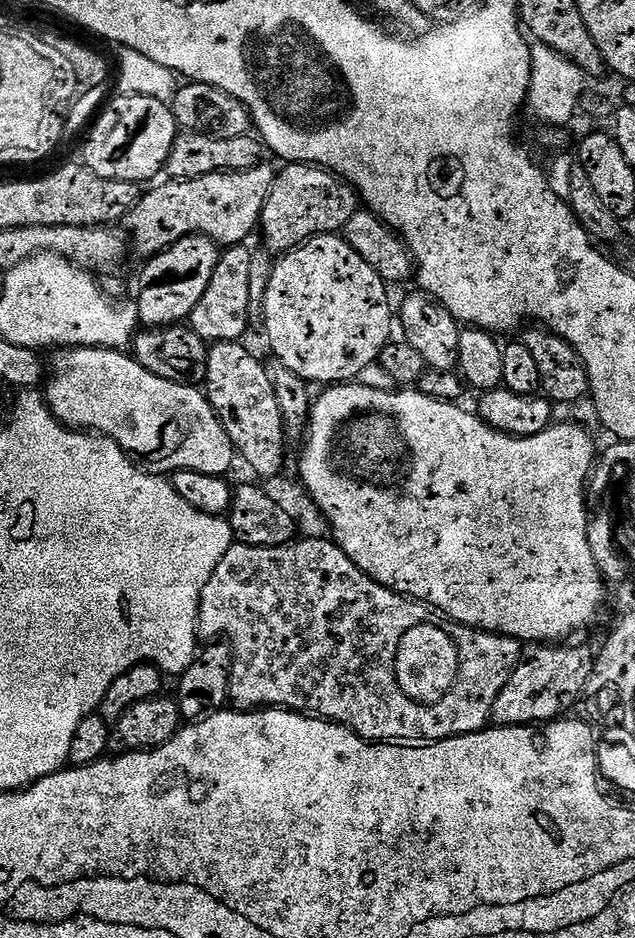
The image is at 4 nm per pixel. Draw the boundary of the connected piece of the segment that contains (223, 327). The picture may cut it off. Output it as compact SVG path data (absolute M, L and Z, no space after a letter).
M228 246L220 253L218 266L214 266L214 274L210 274L210 286L206 286L206 294L198 301L198 306L194 306L190 317L190 328L198 334L209 345L219 346L221 344L230 344L240 342L244 336L244 331L248 328L248 318L251 313L250 300L250 281L249 281L249 249L244 246Z

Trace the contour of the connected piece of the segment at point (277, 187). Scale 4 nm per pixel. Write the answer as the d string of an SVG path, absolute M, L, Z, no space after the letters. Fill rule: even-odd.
M288 164L284 166L281 172L275 173L272 189L260 215L258 228L261 233L264 231L263 247L272 254L283 254L299 248L312 236L339 233L354 211L351 195L353 196L353 193L326 168L314 164Z

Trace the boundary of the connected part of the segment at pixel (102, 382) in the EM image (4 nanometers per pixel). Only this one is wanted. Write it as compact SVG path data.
M69 348L57 356L60 357L52 364L52 377L47 377L42 395L54 419L65 428L91 430L109 437L129 457L141 456L149 460L156 467L153 469L160 474L182 471L221 478L229 475L227 472L232 468L232 459L237 459L237 451L232 447L223 423L216 417L207 395L199 387L158 378L146 371L127 351L115 348Z

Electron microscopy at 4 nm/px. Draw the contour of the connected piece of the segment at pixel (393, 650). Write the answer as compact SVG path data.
M331 539L299 540L277 548L259 548L253 544L233 543L232 548L226 550L222 562L218 562L214 574L210 574L210 582L206 582L202 590L198 632L203 639L205 636L205 641L208 642L223 638L232 648L232 677L228 699L237 709L286 708L322 720L331 720L334 724L343 724L369 742L448 740L452 736L479 732L491 721L494 702L498 694L502 694L506 682L512 677L512 671L522 659L521 641L512 640L509 636L498 636L494 632L467 628L465 624L449 620L447 616L429 608L427 604L409 600L399 592L383 588L377 580L367 576Z

